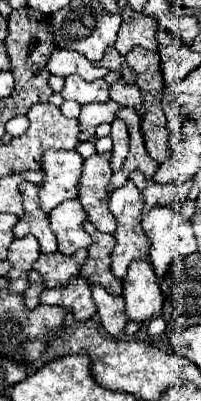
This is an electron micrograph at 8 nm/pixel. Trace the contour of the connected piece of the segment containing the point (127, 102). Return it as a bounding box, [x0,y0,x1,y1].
[109,78,141,112]

